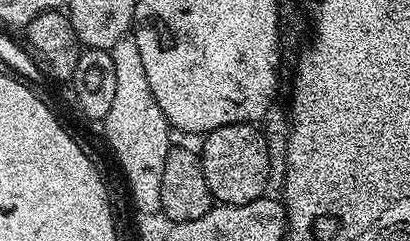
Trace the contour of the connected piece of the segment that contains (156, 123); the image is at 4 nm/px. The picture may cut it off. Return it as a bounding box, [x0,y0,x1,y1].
[102,36,172,215]

